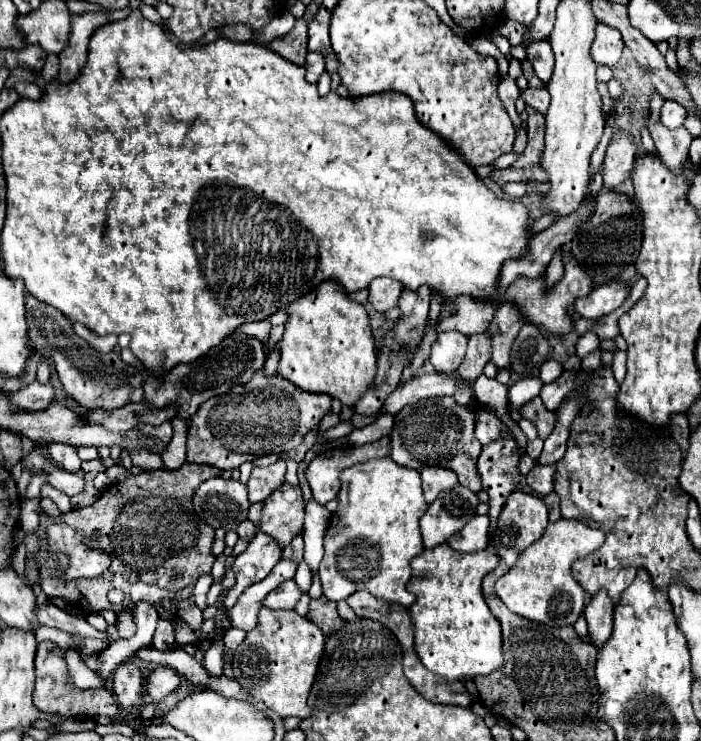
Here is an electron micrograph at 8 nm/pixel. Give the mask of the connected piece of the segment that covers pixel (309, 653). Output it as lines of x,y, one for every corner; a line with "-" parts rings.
259,610
257,628
247,632
233,660
233,672
241,686
249,690
253,700
261,700
279,716
307,718
307,696
317,674
319,658
325,646
323,632
295,610

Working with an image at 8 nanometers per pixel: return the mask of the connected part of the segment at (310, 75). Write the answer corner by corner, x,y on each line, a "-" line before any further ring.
309,52
307,54
307,80
309,82
317,82
319,76
325,72
325,62
323,62
323,56
317,54
317,52

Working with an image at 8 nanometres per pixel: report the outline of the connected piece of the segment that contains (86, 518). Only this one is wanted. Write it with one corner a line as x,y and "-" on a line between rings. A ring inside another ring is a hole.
183,464
175,470
149,470
143,474
131,474
125,482
111,484
101,492
101,496
95,500
95,504
79,510
71,510
63,514
59,520
65,524
75,526
77,530
85,532
87,538
93,534
97,536
99,548
111,554
113,562
109,570
95,578
95,582
103,588
121,588
125,582
145,582
145,584
157,584
159,588
169,586
169,580
175,572
189,570
189,566
197,566
197,570
205,570
205,562
209,562
211,554
211,544
213,544
213,534
215,530
205,524
193,510
193,492
195,488
207,480
219,474
219,468
209,466
209,464

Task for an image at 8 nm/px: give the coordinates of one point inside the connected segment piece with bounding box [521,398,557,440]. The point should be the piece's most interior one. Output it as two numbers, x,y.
544,419

